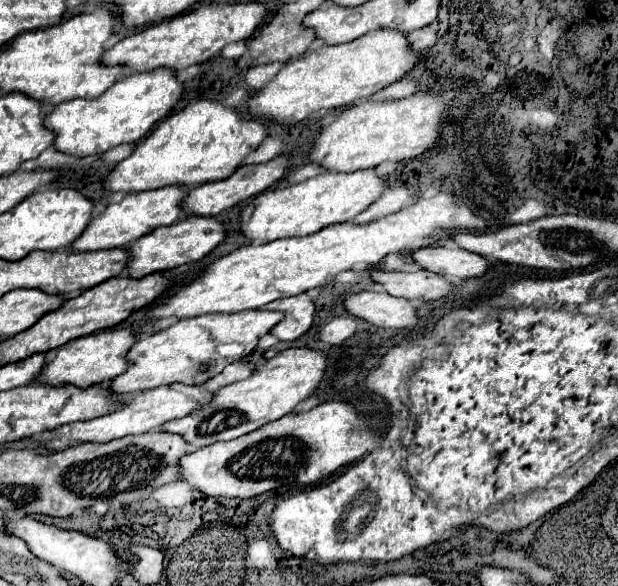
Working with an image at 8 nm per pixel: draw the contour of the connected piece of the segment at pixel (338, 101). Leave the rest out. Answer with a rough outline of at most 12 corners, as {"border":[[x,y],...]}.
{"border":[[378,29],[288,61],[248,101],[294,125],[350,107],[418,61]]}

